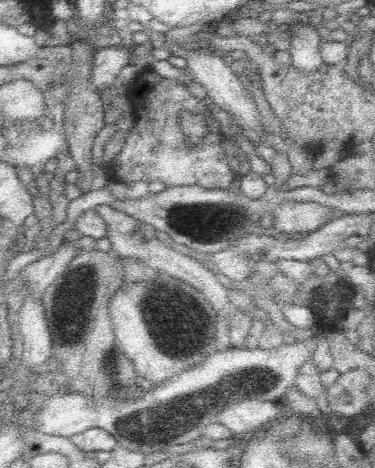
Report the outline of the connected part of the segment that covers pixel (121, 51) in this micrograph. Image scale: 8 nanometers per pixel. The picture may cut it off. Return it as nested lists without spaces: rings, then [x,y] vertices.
[[[126,41],[118,47],[97,49],[94,68],[92,69],[92,82],[100,91],[107,86],[121,87],[118,75],[126,65],[130,64],[132,45],[132,43]]]

